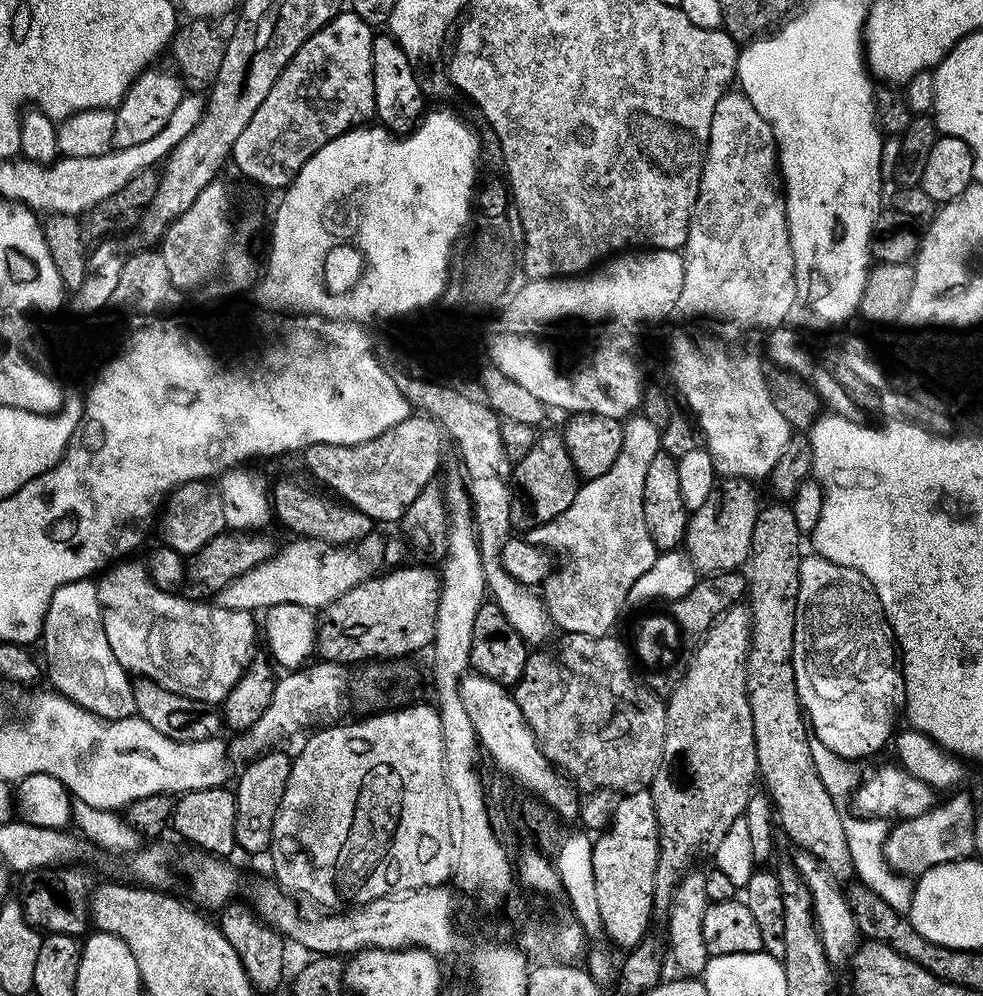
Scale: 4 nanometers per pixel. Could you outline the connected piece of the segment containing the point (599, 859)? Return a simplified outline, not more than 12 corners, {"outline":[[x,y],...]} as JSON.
{"outline":[[651,791],[614,804],[590,853],[603,935],[636,948],[662,847]]}

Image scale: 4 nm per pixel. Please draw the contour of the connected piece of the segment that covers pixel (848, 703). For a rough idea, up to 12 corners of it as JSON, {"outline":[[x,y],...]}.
{"outline":[[800,562],[792,669],[811,731],[888,740],[902,657],[852,568]]}

